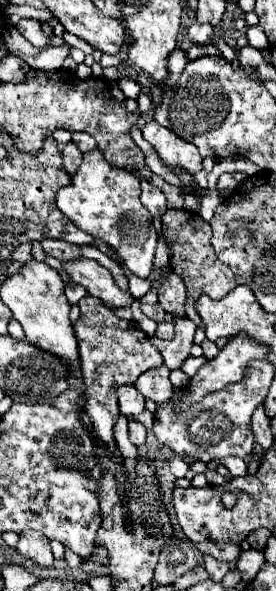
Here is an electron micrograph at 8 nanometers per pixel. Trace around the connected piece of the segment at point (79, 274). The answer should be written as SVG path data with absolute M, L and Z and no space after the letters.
M78 258L78 260L72 260L72 262L62 262L62 268L68 274L70 284L84 286L90 296L96 296L102 302L110 302L114 306L130 306L132 294L122 292L114 284L110 270L100 266L96 260Z

